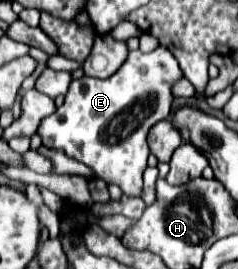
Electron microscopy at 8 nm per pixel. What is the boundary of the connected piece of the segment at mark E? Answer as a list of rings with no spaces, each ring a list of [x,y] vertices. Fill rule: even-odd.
[[[156,47],[152,53],[132,51],[124,65],[108,79],[92,79],[80,77],[70,83],[70,91],[66,93],[64,105],[56,109],[50,117],[46,117],[38,129],[42,135],[42,143],[46,147],[62,149],[68,157],[88,165],[92,169],[94,179],[102,179],[108,185],[118,185],[126,197],[140,197],[142,195],[142,173],[148,161],[148,145],[146,135],[152,125],[166,119],[172,107],[172,83],[182,77],[180,65],[176,57],[166,47]]]

